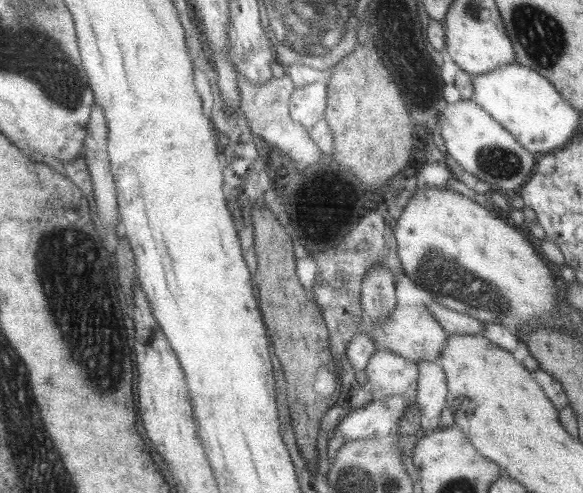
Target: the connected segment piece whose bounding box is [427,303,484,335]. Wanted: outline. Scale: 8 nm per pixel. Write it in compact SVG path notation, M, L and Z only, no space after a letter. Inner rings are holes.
M428 304L428 309L440 321L441 326L450 334L479 334L483 332L483 321L471 316L463 314L443 305Z

